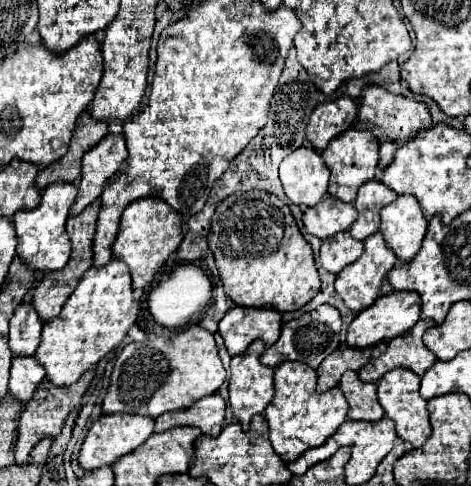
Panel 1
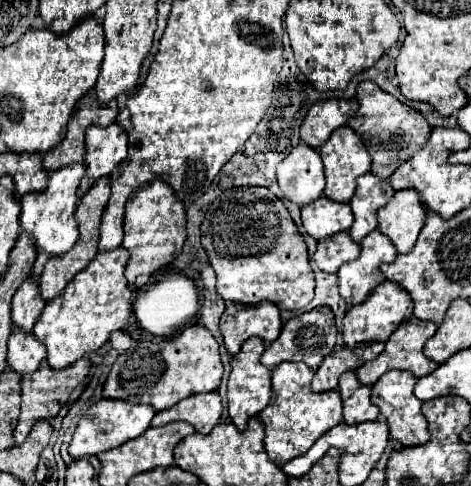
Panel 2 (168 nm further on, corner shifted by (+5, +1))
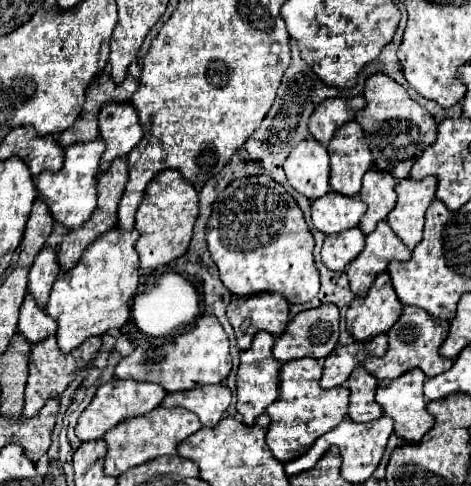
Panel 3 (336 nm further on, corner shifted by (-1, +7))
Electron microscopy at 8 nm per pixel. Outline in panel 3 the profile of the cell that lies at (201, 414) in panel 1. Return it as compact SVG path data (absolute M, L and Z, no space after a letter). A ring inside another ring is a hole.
M205 384L187 392L173 392L163 398L165 408L181 406L201 420L203 426L215 426L231 402L231 390L225 384Z

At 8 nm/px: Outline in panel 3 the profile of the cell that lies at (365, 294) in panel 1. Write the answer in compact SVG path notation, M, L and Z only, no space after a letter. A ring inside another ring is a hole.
M383 220L377 224L377 228L367 234L367 244L363 252L347 266L347 276L351 284L351 292L355 296L365 296L377 278L381 274L389 260L409 260L411 250L401 242L401 238L391 230L391 226Z

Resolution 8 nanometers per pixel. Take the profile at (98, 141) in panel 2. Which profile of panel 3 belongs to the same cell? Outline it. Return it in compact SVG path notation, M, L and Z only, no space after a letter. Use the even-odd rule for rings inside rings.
M127 102L127 104L103 104L103 112L99 114L99 130L101 130L103 140L107 142L107 150L101 156L101 172L105 172L115 158L129 154L133 150L133 146L139 144L139 140L143 138L143 126L139 124L139 116L137 116L131 102Z

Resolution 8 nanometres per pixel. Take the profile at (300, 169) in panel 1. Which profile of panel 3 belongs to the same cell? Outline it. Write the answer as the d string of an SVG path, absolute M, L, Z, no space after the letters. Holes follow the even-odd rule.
M305 138L291 150L285 160L289 184L309 200L317 200L329 192L329 154L315 138Z

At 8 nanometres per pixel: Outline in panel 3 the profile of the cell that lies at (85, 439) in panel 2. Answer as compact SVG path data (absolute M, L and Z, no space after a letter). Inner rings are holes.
M113 378L109 382L105 382L103 386L99 386L95 398L91 400L91 404L83 410L83 414L79 416L75 434L79 440L87 442L87 440L97 440L103 438L103 434L107 430L111 430L113 426L121 424L123 420L131 418L131 416L141 416L147 414L151 410L155 410L157 406L161 406L161 400L165 396L165 388L161 388L159 384L147 384L147 382L135 382L135 380L119 380Z

